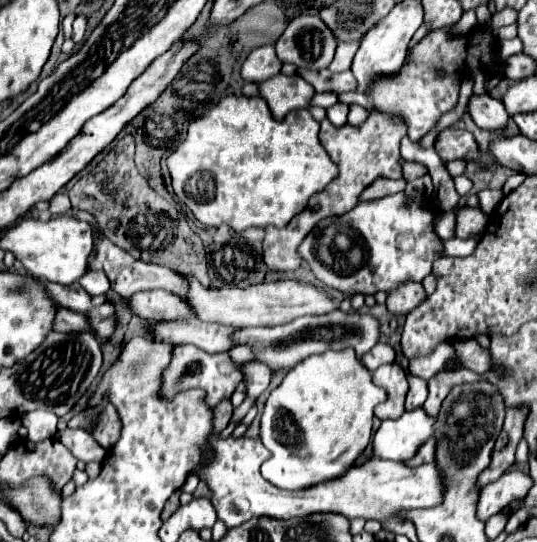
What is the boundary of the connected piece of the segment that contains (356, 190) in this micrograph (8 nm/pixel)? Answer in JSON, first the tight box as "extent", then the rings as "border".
{"extent":[283,110,407,230],"border":[[[373,110],[371,116],[361,126],[345,124],[341,128],[333,126],[327,118],[321,122],[321,144],[329,152],[331,160],[337,164],[339,174],[329,182],[329,186],[309,198],[309,204],[283,228],[283,230],[313,230],[327,216],[341,216],[349,212],[365,186],[375,182],[375,178],[401,178],[399,164],[399,144],[407,132],[403,130],[403,122],[395,122],[395,118],[387,118],[379,110]]]}

